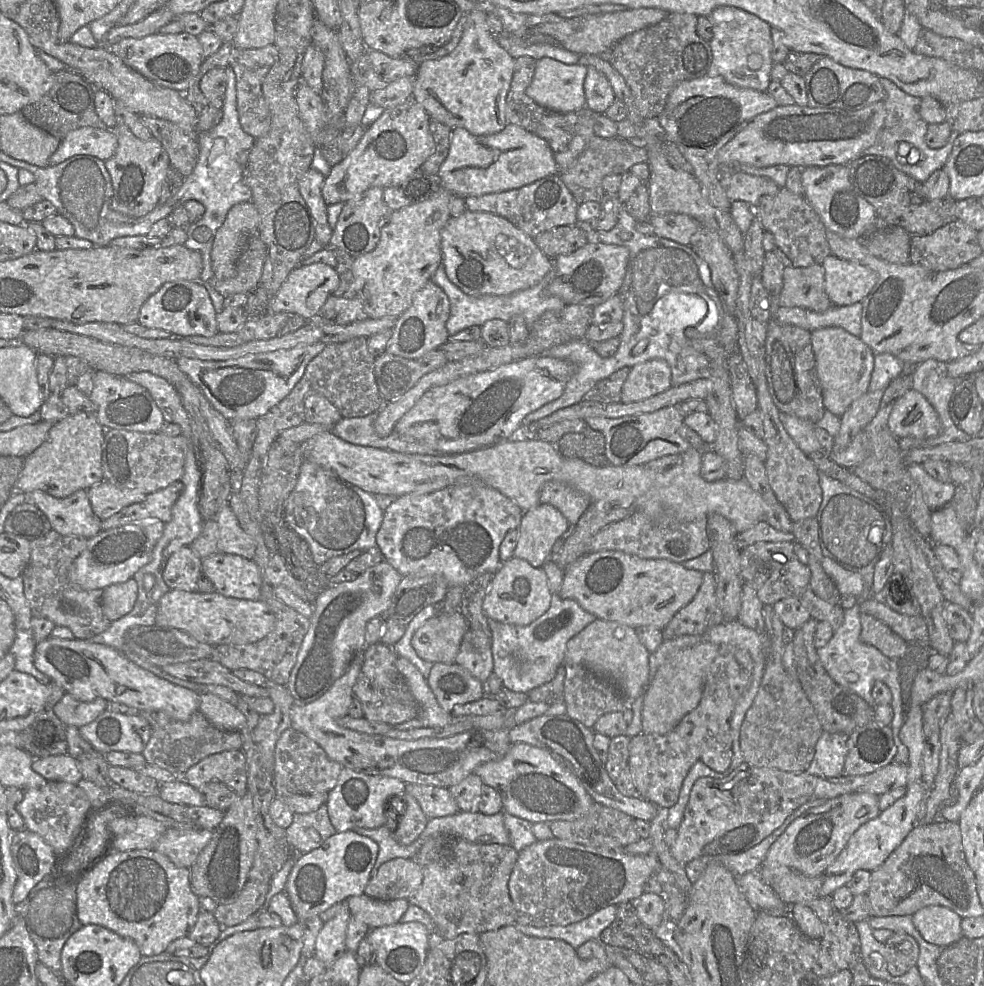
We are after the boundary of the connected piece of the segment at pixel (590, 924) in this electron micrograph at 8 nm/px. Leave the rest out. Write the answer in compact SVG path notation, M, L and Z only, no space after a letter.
M610 905L579 922L566 926L534 927L522 924L514 924L514 926L526 936L560 939L570 944L576 950L589 940L600 940L601 932L615 920L617 906Z

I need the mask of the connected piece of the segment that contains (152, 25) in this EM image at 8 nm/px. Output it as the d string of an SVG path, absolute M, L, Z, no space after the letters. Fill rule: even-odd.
M165 6L160 8L144 19L130 25L116 25L109 30L105 38L105 46L98 45L100 47L107 47L114 43L119 42L122 39L127 38L143 38L155 33L158 33L159 29L164 25L170 23L176 17Z

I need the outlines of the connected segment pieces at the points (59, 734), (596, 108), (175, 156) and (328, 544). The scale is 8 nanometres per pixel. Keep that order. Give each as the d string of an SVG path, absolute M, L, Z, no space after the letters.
M53 681L47 686L50 688L51 694L46 706L21 732L21 748L34 759L67 754L66 725L53 711L53 707L66 692Z
M587 65L584 93L586 107L599 114L604 114L616 99L608 79L591 65Z
M140 115L143 124L166 150L170 166L184 177L190 175L198 161L198 132L186 132L178 125L156 117Z
M308 460L303 461L297 483L284 508L286 524L308 543L318 566L353 550L380 550L376 534L383 517L384 510L376 496Z

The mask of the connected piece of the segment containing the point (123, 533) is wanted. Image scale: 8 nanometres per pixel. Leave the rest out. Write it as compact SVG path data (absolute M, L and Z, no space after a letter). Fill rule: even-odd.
M151 520L102 530L88 539L85 550L70 569L70 580L84 590L96 590L133 578L150 561L153 549L163 535L164 526L165 523L160 520Z

